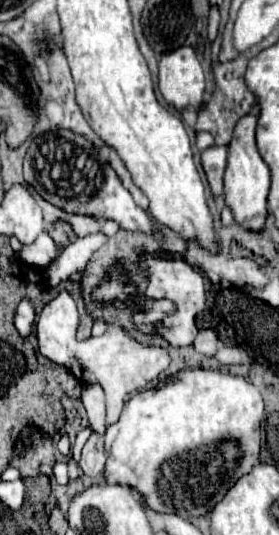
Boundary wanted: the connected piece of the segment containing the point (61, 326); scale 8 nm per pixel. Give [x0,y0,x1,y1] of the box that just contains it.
[37,291,171,425]

